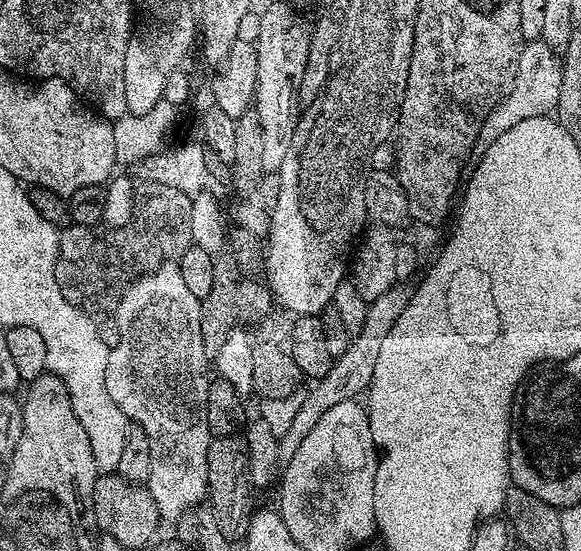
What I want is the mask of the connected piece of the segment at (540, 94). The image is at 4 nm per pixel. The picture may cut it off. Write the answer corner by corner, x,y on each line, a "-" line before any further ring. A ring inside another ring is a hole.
543,38
525,42
524,48
520,50
514,89
510,89
510,93
506,93
502,102
488,114
486,121
482,121
476,151
483,153
490,149
490,145
494,145
494,141
498,141
502,133
514,129
518,121
526,121
530,117
551,116
558,105
558,93
562,93
563,72
561,56
550,45
546,45

